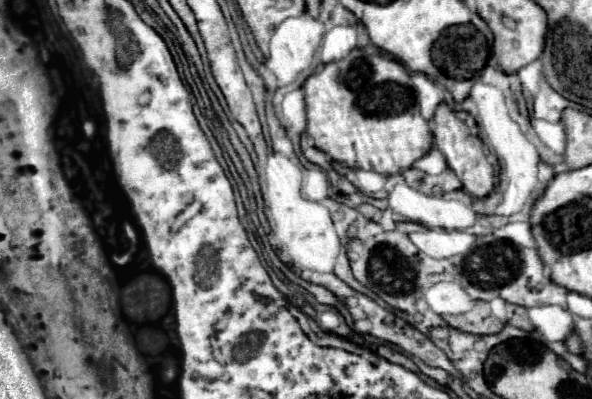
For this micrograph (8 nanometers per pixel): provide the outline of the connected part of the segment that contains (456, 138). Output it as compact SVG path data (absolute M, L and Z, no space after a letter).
M440 104L436 108L436 116L434 116L434 140L436 140L436 146L440 148L440 152L444 154L448 166L456 172L456 176L460 178L460 182L464 184L464 190L468 194L472 194L474 198L484 198L492 192L494 188L494 180L492 180L492 164L488 162L486 154L484 154L484 146L480 142L478 136L472 136L468 126L458 120L454 116L454 112L446 106L446 104Z

